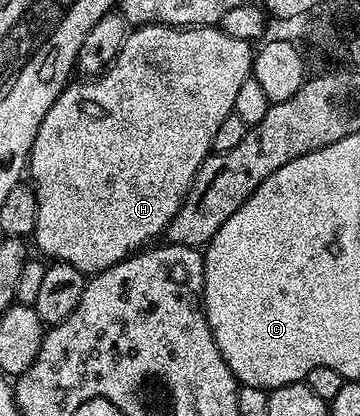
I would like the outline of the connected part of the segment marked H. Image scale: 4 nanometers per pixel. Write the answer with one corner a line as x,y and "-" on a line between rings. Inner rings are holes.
139,25
127,32
124,47
120,47
116,59
105,71
99,73
97,77
78,79
78,82
75,80
67,84
62,94
56,99
56,103
48,107
48,115
44,115
44,123
40,123
40,131
36,131
36,139
30,148
28,177
31,177
29,180
32,182
34,198
38,204
32,241
38,244
39,251
43,253
41,256
50,257
46,259
54,261
67,261
80,272
93,275
120,263
125,257
139,252
155,239
161,238
166,228
172,223
176,211
180,211
180,207
186,202
186,196
192,187
192,179
196,171
210,156
220,123
224,123
224,119
228,119
228,115
233,113
240,86
245,81
251,80
254,55
255,50
251,42
236,39
214,27

